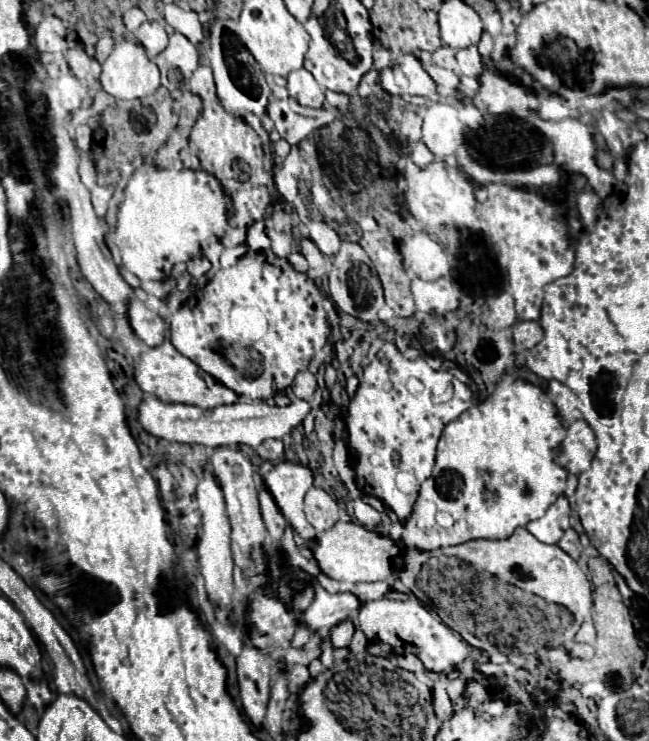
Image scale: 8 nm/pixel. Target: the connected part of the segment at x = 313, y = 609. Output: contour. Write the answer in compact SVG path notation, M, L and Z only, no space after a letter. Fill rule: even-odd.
M313 581L313 589L315 589L315 599L303 615L303 623L313 633L325 635L325 631L329 631L339 621L351 619L353 613L361 607L359 599L349 591L331 595L325 589L321 589L315 581Z

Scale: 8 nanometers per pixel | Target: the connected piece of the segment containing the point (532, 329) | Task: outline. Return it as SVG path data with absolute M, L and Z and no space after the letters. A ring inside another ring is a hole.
M517 321L515 325L513 325L513 339L515 339L515 343L519 343L519 345L533 345L533 343L537 343L539 339L543 337L543 333L541 333L541 329L539 329L539 325L537 323L533 323L533 321Z

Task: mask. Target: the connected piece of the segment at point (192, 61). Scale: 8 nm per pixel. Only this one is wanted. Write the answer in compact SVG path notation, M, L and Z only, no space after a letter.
M171 33L167 49L155 57L155 63L161 71L163 87L175 91L183 87L199 67L199 51L181 33Z

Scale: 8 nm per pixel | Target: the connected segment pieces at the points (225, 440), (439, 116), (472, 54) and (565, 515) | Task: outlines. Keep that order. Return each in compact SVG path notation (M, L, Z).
M145 395L143 403L139 405L139 421L147 433L165 441L189 443L189 445L203 445L209 449L217 447L235 447L247 445L257 447L267 439L281 439L283 435L291 433L303 417L309 413L309 403L295 399L287 407L271 407L265 401L241 399L237 403L229 403L225 407L215 409L201 409L195 405L177 405L165 403L155 395Z
M431 105L423 113L421 141L429 147L435 159L443 159L463 141L463 123L457 119L453 105Z
M475 45L457 51L455 57L457 57L457 67L455 67L455 73L457 75L477 77L483 71L483 63L481 63L481 57L479 57Z
M565 497L557 499L557 503L547 511L545 517L541 517L537 523L537 535L535 539L541 543L559 543L565 531L569 529L569 503Z

